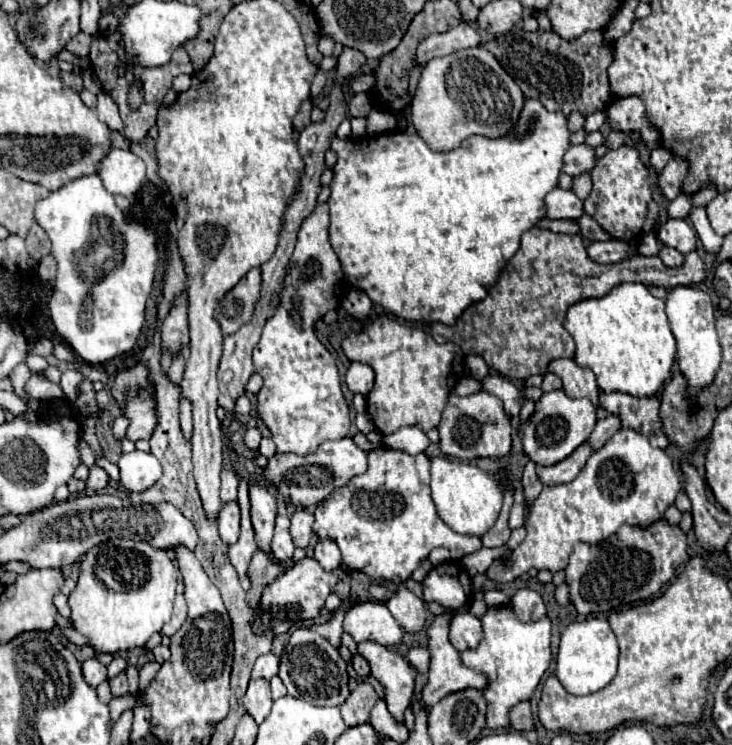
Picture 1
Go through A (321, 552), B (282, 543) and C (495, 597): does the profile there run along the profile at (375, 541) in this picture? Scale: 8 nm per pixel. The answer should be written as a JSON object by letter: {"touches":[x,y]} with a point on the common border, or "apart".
{"A":{"touches":[336,546]},"B":"apart","C":"apart"}

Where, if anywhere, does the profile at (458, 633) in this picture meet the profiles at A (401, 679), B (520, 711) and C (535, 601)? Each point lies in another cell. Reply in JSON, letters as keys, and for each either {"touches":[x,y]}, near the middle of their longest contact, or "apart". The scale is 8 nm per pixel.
{"A":"apart","B":"apart","C":"apart"}

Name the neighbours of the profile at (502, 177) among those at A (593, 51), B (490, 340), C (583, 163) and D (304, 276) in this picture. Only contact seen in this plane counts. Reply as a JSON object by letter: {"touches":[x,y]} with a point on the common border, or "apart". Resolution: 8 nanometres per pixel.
{"A":{"touches":[546,107]},"B":{"touches":[490,289]},"C":{"touches":[562,159]},"D":{"touches":[332,246]}}

